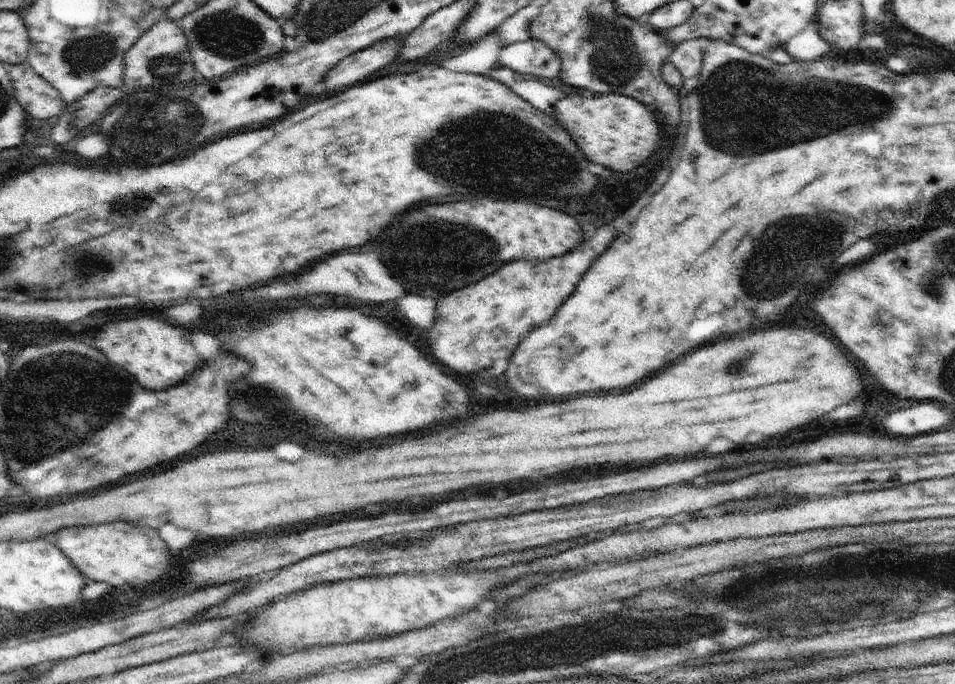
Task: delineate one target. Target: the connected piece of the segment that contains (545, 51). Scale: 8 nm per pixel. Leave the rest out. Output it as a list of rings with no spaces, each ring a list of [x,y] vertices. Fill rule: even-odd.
[[[536,39],[509,44],[500,50],[498,60],[502,66],[536,78],[560,78],[562,72],[560,54]]]

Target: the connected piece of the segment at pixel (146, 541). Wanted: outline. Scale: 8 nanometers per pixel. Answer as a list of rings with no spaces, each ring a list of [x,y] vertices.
[[[114,522],[112,526],[64,528],[55,533],[54,543],[88,581],[108,582],[118,588],[130,585],[138,590],[146,588],[148,583],[156,582],[170,571],[172,552],[166,548],[166,542],[158,536],[158,532],[144,524]]]

